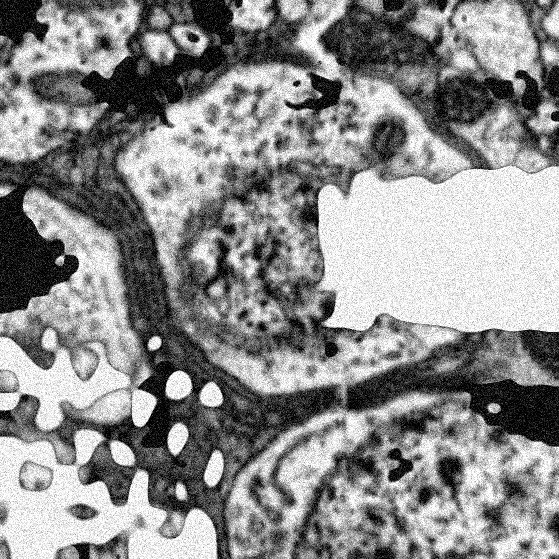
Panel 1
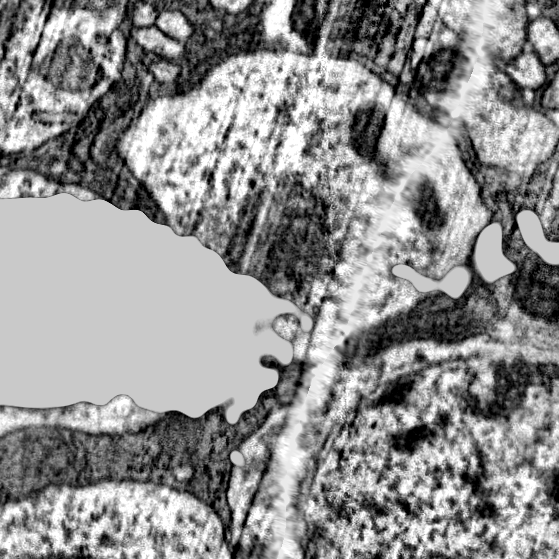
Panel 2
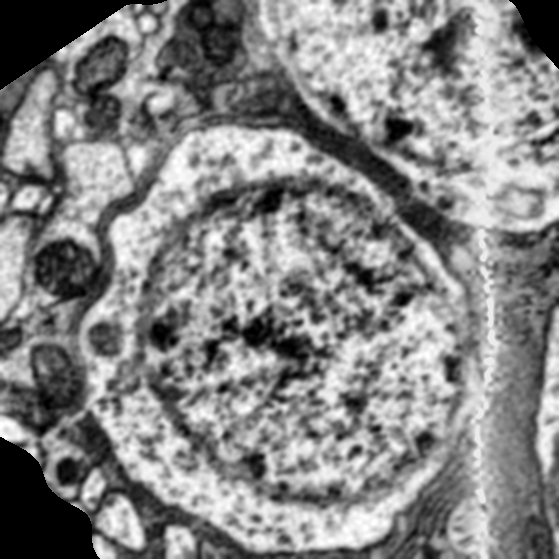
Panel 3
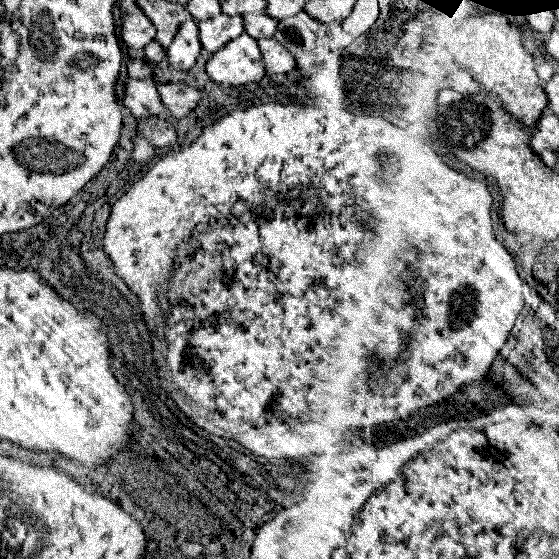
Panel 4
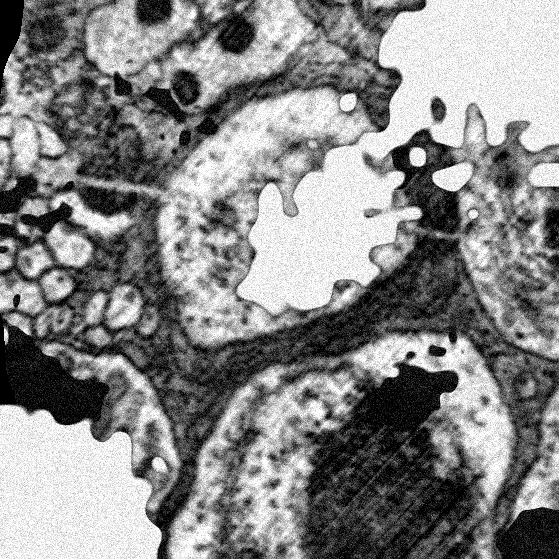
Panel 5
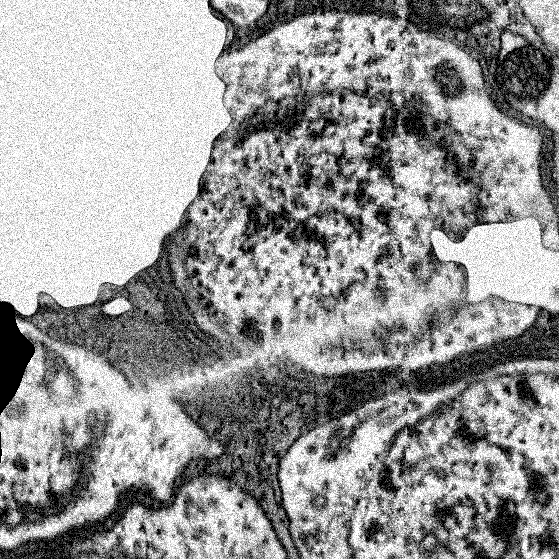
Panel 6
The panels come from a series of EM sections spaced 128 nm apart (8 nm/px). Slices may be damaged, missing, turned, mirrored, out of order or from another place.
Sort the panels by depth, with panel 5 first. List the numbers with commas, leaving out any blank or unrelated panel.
5, 2, 1, 4, 6, 3

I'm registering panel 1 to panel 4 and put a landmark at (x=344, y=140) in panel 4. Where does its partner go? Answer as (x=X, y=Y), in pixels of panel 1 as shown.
(x=348, y=92)

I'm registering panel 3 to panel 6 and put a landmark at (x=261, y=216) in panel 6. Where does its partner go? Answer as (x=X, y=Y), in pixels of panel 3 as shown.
(x=336, y=403)

